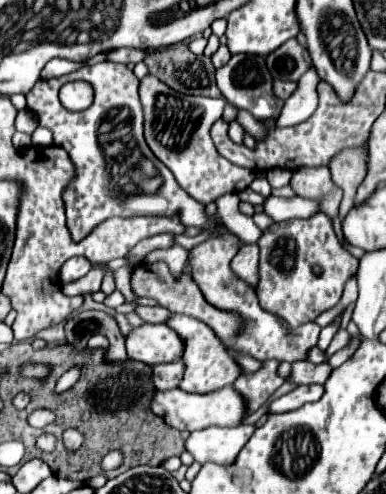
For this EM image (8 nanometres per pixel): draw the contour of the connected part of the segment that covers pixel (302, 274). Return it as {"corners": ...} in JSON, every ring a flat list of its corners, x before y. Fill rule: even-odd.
{"corners":[[316,212,306,220,276,222,262,232,260,240,260,282,256,288,260,306,282,316,290,326,302,326,316,320,324,310,334,308,344,290,344,282,358,260,346,252,332,228,330,216],[314,268,320,268,320,274]]}

